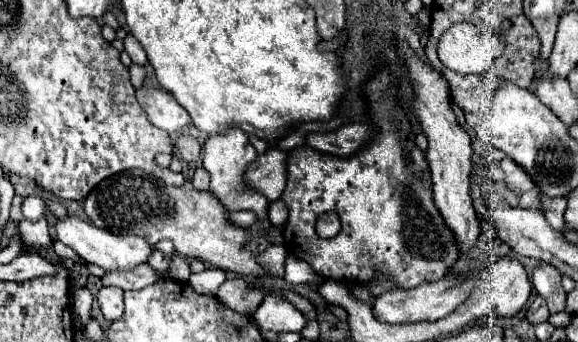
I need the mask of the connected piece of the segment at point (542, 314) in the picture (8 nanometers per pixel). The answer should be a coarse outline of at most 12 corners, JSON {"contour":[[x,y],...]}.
{"contour":[[538,296],[532,302],[526,320],[532,326],[546,322],[546,300]]}

